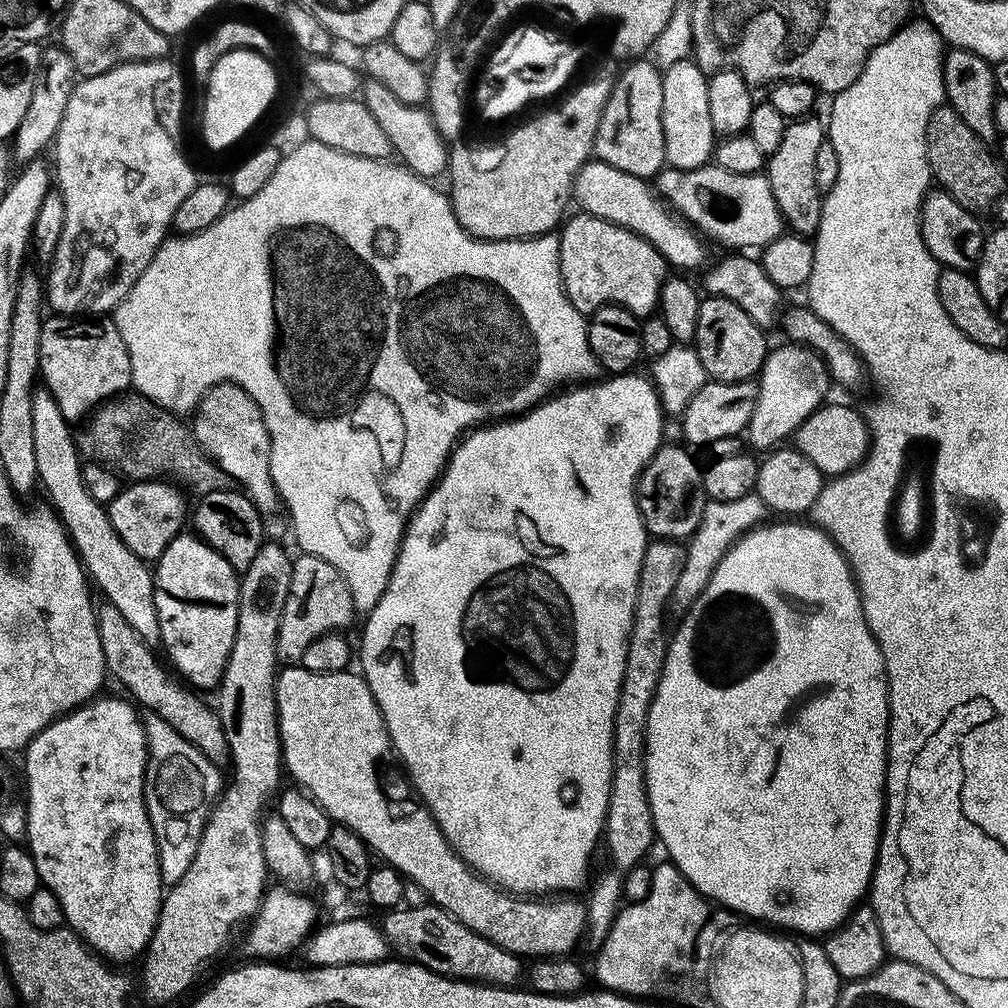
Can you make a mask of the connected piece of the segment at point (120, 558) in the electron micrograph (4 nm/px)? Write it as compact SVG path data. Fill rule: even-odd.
M40 386L37 387L33 397L32 397L32 409L34 410L34 455L36 455L38 461L38 484L42 489L44 488L44 492L48 495L47 503L51 505L54 509L57 516L59 516L60 520L64 523L64 528L68 531L68 537L72 539L72 545L76 548L76 553L80 557L81 563L84 566L85 573L90 577L91 583L93 585L96 584L98 587L104 591L103 599L107 601L109 604L113 604L118 608L119 613L126 618L127 622L130 622L130 626L137 631L137 634L141 636L141 638L147 642L156 642L159 641L160 638L160 623L158 622L158 610L154 606L154 572L151 567L145 561L141 560L138 554L134 554L130 550L130 546L126 546L126 542L122 542L122 538L118 538L118 534L114 530L114 526L110 522L110 518L108 517L108 510L105 505L99 504L95 498L90 494L90 490L86 490L86 482L84 481L84 474L82 471L82 457L77 449L76 441L74 439L73 429L68 429L70 427L70 422L65 418L62 414L62 410L58 410L58 402L54 402L54 398L49 394L48 389Z

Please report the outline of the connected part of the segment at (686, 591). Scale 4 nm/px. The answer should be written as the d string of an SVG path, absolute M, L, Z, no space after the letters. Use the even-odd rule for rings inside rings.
M755 494L746 498L738 498L734 502L705 503L702 522L696 533L692 535L692 539L686 544L686 562L682 570L682 578L678 578L675 603L691 606L699 598L700 591L710 582L720 559L726 555L728 549L740 539L743 533L759 525L765 519L764 514L766 515L766 507Z

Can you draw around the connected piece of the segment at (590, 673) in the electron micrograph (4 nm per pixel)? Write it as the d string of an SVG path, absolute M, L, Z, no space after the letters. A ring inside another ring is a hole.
M612 374L612 375L609 375L609 376L608 376L608 377L607 377L607 378L604 378L604 379L608 379L608 380L604 380L604 381L602 381L602 382L601 382L601 384L596 384L596 383L597 383L597 382L584 382L584 383L581 383L581 384L580 384L580 385L579 385L579 386L572 386L572 387L569 387L569 388L568 388L568 389L567 389L567 390L564 390L564 391L561 391L561 392L560 392L560 393L559 393L559 394L556 394L556 395L553 395L553 396L552 396L552 397L551 397L551 398L549 398L549 399L547 399L547 400L545 400L545 401L544 401L544 403L543 403L543 404L538 404L538 405L536 405L536 407L535 407L535 408L530 408L530 409L528 409L528 411L527 411L527 412L525 412L525 413L523 413L523 414L521 414L521 415L519 415L519 416L513 416L513 417L511 417L511 418L508 418L508 419L505 419L505 420L504 420L504 421L503 421L503 422L492 422L492 423L489 423L489 424L488 424L488 425L487 425L487 426L481 426L481 427L478 427L478 428L474 428L474 429L471 429L471 431L469 431L469 432L468 432L468 433L467 433L467 435L465 435L465 436L464 436L464 437L463 437L463 439L461 439L461 440L460 440L460 441L459 441L459 443L457 443L457 445L456 445L456 447L455 447L455 448L453 448L453 450L452 450L452 454L451 454L451 456L449 456L449 458L448 458L448 462L447 462L447 464L445 464L445 466L444 466L444 470L443 470L443 472L441 472L441 474L440 474L440 476L439 476L439 477L438 477L438 478L437 478L437 480L436 480L436 483L435 483L435 484L433 484L433 485L432 485L432 487L431 487L431 488L429 488L429 490L428 490L428 493L426 493L426 494L425 494L425 495L424 495L424 500L423 500L423 501L422 501L422 503L420 503L420 504L419 504L419 505L418 505L418 506L417 506L417 508L416 508L416 510L415 510L415 512L413 512L413 513L412 513L412 517L410 517L410 518L409 518L409 519L408 519L408 526L407 526L407 528L405 528L405 530L404 530L404 538L403 538L403 540L401 540L401 541L400 541L400 552L399 552L399 553L398 553L398 555L396 555L396 565L395 565L395 566L394 566L394 570L393 570L393 571L392 571L392 573L391 573L391 574L390 574L390 582L389 582L389 583L388 583L388 585L387 585L387 586L386 586L386 590L385 590L385 591L384 591L384 593L383 593L383 594L382 594L382 598L381 598L381 599L380 599L380 601L379 601L379 602L378 602L378 606L374 606L374 610L373 610L373 611L372 611L372 612L369 612L369 613L367 613L367 616L366 616L366 619L365 619L365 620L368 620L368 621L366 621L366 622L365 622L365 624L364 624L364 637L362 637L362 638L361 638L361 640L360 640L360 648L359 648L359 644L358 644L358 664L359 664L359 660L360 660L360 664L361 664L361 666L360 666L360 665L359 665L359 667L360 667L360 668L361 668L361 669L362 669L362 675L363 675L363 677L364 677L364 680L365 680L365 681L366 681L366 683L367 683L367 684L368 684L368 685L369 685L369 686L370 686L370 690L371 690L371 691L372 691L372 693L373 693L373 694L374 694L374 698L375 698L375 699L376 699L376 701L377 701L377 702L378 702L378 706L379 706L379 707L380 707L380 709L381 709L381 710L382 710L382 714L383 714L383 715L384 715L384 721L385 721L385 722L386 722L386 726L387 726L387 727L388 727L388 737L390 737L390 738L391 738L391 739L392 739L392 746L393 746L393 749L394 749L394 752L395 752L395 755L396 755L396 756L397 756L397 757L398 757L398 760L399 760L399 763L400 763L400 760L401 760L401 762L402 762L402 763L404 763L404 764L405 764L405 766L404 766L404 765L403 765L403 767L404 767L404 768L405 768L405 769L406 769L406 776L407 776L407 779L408 779L408 780L409 780L409 781L410 781L410 784L411 784L411 787L412 787L412 788L413 788L413 789L414 789L414 792L415 792L415 795L416 795L416 796L417 796L417 797L419 797L419 799L421 799L421 800L423 800L423 802L424 802L424 804L425 804L425 806L426 806L426 807L428 807L428 809L429 809L429 810L430 810L430 814L431 814L431 815L432 815L432 817L433 817L433 818L434 818L434 822L435 822L435 823L436 823L436 824L437 824L437 826L438 826L438 827L440 827L440 829L441 829L441 830L442 830L442 834L443 834L443 835L444 835L444 837L445 837L445 838L446 838L446 842L447 842L447 843L448 843L448 844L449 844L449 846L450 846L450 847L451 847L451 848L453 848L453 850L454 850L454 851L455 851L455 852L456 852L456 853L458 853L458 855L459 855L459 856L461 856L461 858L463 858L463 859L464 859L464 860L465 860L465 861L466 861L466 862L467 862L467 864L468 864L468 867L469 867L469 868L471 868L471 869L472 869L472 871L473 871L473 872L476 872L476 873L477 873L477 874L479 874L479 876L482 876L482 877L484 877L484 879L486 879L486 880L489 880L489 882L490 882L490 883L491 883L491 884L494 884L494 885L496 885L496 887L497 887L497 888L503 888L503 889L504 889L504 891L505 891L505 892L510 892L510 893L513 893L513 894L519 894L519 895L521 895L521 896L527 896L527 897L529 897L529 898L536 898L536 897L539 897L539 896L540 896L540 895L541 895L541 894L572 894L572 893L575 893L575 892L576 892L576 891L577 891L577 890L576 890L576 889L575 889L575 888L580 888L580 887L582 887L582 888L581 888L581 889L583 889L583 888L584 888L584 887L585 887L585 884L586 884L586 881L587 881L587 880L588 880L588 879L589 879L589 876L588 876L588 863L590 863L590 862L591 862L591 860L592 860L592 851L594 851L594 850L595 850L595 848L596 848L596 844L597 844L597 848L598 848L598 845L599 845L599 844L600 844L600 843L601 843L601 840L602 840L602 833L603 833L603 831L604 831L604 819L605 819L605 818L606 818L606 814L607 814L607 813L608 813L608 803L609 803L609 802L610 802L610 778L611 778L611 777L612 777L612 735L613 735L613 734L614 734L614 714L615 714L615 713L616 713L616 707L617 707L617 706L618 706L618 694L619 694L619 693L620 693L620 687L621 687L621 686L622 686L622 674L623 674L623 673L624 673L624 663L625 663L625 662L626 662L626 650L627 650L627 649L628 649L628 635L629 635L629 634L630 634L630 630L631 630L631 629L632 629L632 615L633 615L633 614L634 614L634 602L635 602L635 601L636 601L636 587L637 587L637 586L638 586L638 574L639 574L639 573L640 573L640 567L641 567L641 566L642 566L642 558L643 558L643 557L644 557L644 550L645 550L645 547L646 547L646 533L645 533L645 531L644 531L644 523L643 523L643 522L642 522L642 518L641 518L641 517L640 517L640 508L639 508L639 506L638 506L638 505L637 505L637 504L636 504L636 479L638 479L638 478L639 478L639 477L640 477L640 471L642 471L642 470L643 470L643 469L644 469L644 468L645 468L645 467L646 467L646 466L647 466L647 464L648 464L648 463L649 463L649 462L650 462L650 458L651 458L651 457L652 457L652 455L654 455L654 454L655 454L655 453L656 453L656 452L657 452L657 450L659 450L659 449L660 449L660 445L661 445L661 443L662 443L662 437L660 437L660 435L662 435L662 434L663 434L663 432L664 432L664 420L665 420L665 421L666 421L666 413L665 413L665 411L664 411L664 410L663 410L663 408L662 408L662 407L661 407L661 405L660 405L660 398L659 398L659 394L658 394L658 393L657 393L657 392L656 392L656 388L655 388L655 386L654 386L654 384L653 384L653 383L652 383L652 381L651 381L651 380L650 380L650 379L649 379L649 377L648 377L648 376L647 376L647 375L644 375L644 374L642 374L642 376L636 376L636 375L637 375L637 374Z

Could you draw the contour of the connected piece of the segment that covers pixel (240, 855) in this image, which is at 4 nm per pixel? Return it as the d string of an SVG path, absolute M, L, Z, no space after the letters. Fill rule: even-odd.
M278 542L261 544L258 554L254 554L254 562L250 562L250 566L239 577L240 601L238 626L234 630L234 646L230 650L226 670L218 685L220 697L214 701L214 709L220 716L228 743L232 777L229 780L227 777L216 803L208 813L202 838L198 842L198 850L194 850L194 862L190 862L190 870L186 870L186 874L167 889L164 899L160 902L156 929L148 943L148 951L142 957L144 996L152 1004L168 1004L171 1000L178 999L203 974L204 967L231 942L232 935L236 931L239 933L256 915L270 884L270 873L266 858L263 857L261 821L266 816L264 807L271 800L273 803L281 787L280 728L276 725L276 647L282 610L286 606L286 594L290 594L293 562L293 557L284 553L283 546L274 543Z

